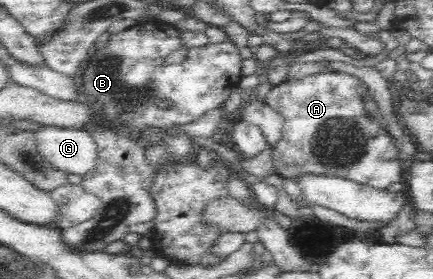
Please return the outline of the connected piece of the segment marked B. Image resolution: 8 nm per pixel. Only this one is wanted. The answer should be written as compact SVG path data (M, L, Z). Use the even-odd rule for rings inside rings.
M158 19L137 22L123 31L110 33L107 43L95 47L83 63L82 83L77 90L80 95L79 101L91 108L93 121L89 125L83 125L81 129L95 140L98 148L98 161L95 168L82 177L79 185L84 191L93 193L100 200L100 205L91 220L61 231L63 241L74 249L104 251L109 243L117 239L122 240L130 232L132 225L153 221L157 217L157 208L155 200L151 198L151 187L159 171L171 165L193 164L197 155L198 146L194 140L196 135L187 133L184 127L201 118L209 109L222 107L231 89L239 84L242 77L240 69L244 53L231 39L216 43L207 41L204 45L190 48L183 64L167 63L165 57L184 43L180 31L174 25ZM159 100L171 101L171 105L161 108L157 104ZM149 130L157 130L159 143L153 144L146 137ZM155 145L166 148L163 162L153 163L147 160L147 151Z

